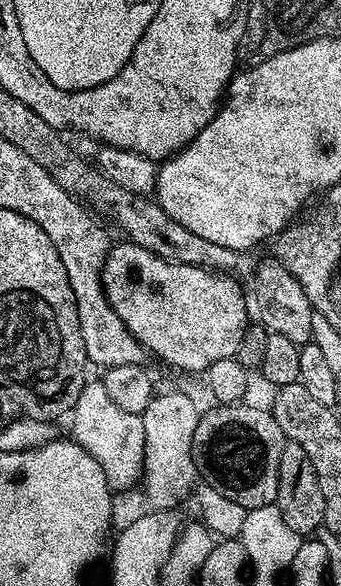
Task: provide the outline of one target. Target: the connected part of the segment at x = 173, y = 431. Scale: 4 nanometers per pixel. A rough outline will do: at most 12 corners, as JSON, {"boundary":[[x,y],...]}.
{"boundary":[[161,393],[141,414],[145,467],[112,494],[114,530],[176,510],[199,481],[201,413]]}

